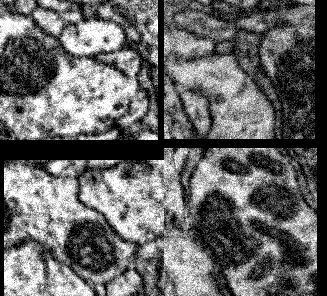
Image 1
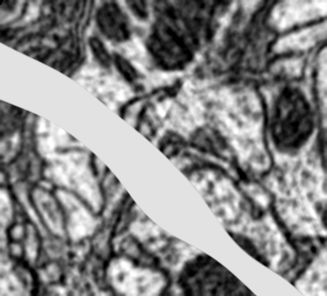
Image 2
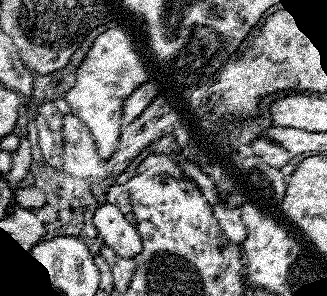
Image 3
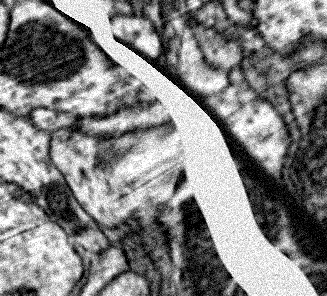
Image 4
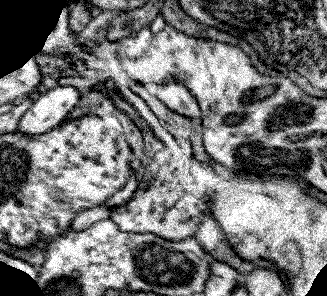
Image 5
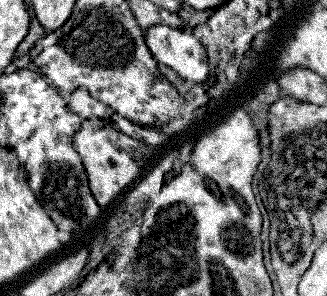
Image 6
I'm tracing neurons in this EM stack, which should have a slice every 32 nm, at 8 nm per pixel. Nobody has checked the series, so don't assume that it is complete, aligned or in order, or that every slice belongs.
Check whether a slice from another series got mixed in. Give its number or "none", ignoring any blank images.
none

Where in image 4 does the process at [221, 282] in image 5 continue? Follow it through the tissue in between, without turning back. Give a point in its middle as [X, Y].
[96, 238]

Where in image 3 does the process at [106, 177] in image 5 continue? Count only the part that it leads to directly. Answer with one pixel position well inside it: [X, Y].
[188, 270]

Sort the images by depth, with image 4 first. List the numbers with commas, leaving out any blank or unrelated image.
4, 6, 2, 3, 1, 5

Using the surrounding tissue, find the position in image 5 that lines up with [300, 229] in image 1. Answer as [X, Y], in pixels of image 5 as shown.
[324, 121]

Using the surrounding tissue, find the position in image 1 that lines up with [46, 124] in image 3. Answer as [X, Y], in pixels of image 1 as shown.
[211, 27]

